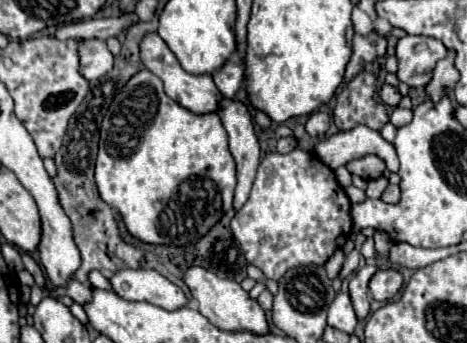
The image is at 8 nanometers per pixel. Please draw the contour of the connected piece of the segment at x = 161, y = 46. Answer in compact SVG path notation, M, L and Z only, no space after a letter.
M151 32L141 40L139 52L141 52L141 60L143 60L145 68L163 80L165 94L169 94L169 98L173 98L177 104L181 104L183 108L187 108L195 114L207 114L207 112L217 110L217 98L221 98L221 94L219 94L217 86L213 86L213 78L209 74L195 76L195 74L185 72L181 68L181 64L177 62L175 54L169 50L169 46L163 42L163 38L157 32Z

